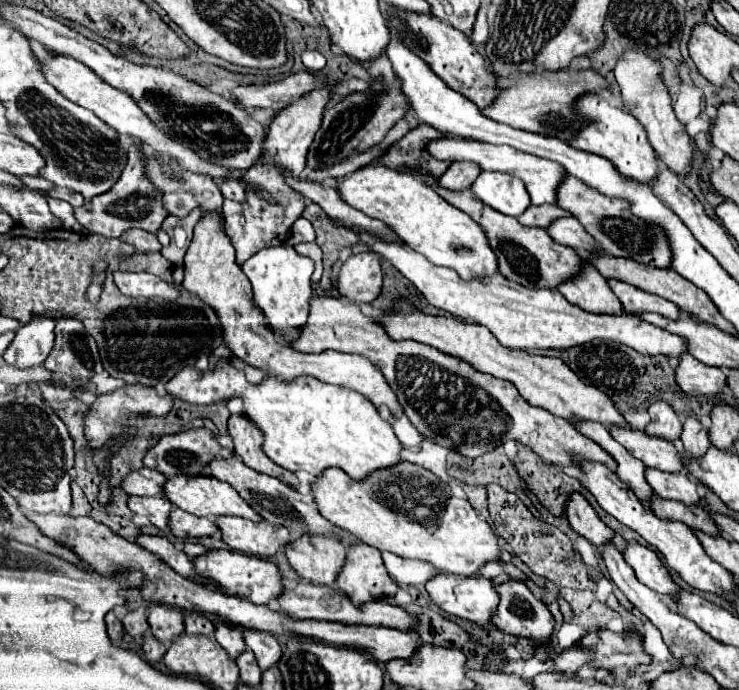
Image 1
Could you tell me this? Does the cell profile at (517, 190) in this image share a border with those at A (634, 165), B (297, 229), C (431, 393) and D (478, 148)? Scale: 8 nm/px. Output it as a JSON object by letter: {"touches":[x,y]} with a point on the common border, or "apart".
{"A":"apart","B":"apart","C":"apart","D":{"touches":[514,176]}}

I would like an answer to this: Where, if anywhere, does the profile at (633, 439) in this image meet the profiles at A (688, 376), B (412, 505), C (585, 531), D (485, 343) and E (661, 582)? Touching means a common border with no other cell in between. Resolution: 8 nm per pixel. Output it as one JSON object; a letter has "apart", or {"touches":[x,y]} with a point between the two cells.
{"A":"apart","B":"apart","C":"apart","D":{"touches":[617,425]},"E":"apart"}

